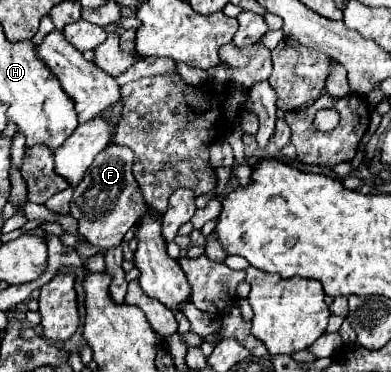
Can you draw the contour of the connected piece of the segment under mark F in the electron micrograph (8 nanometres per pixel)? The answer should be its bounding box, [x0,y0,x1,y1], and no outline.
[70,144,146,250]

